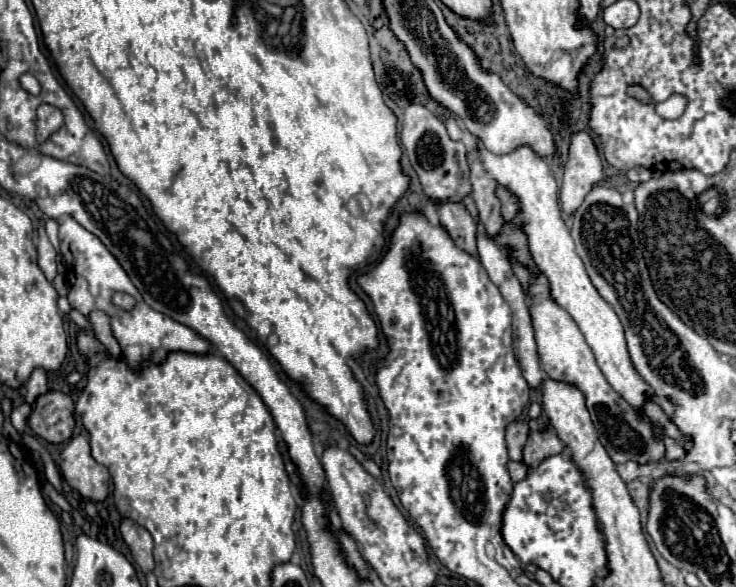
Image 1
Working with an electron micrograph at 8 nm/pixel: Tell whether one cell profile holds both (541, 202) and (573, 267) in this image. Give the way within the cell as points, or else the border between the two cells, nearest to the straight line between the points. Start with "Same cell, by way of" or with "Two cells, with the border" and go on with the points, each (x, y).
Same cell, by way of (555, 234)

